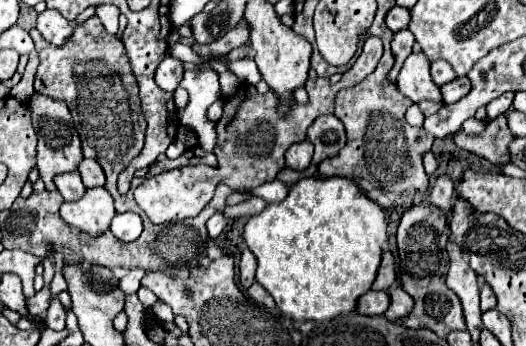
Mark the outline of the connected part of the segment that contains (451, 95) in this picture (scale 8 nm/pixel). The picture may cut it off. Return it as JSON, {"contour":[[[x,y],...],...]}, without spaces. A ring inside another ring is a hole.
{"contour":[[[458,77],[458,79],[450,81],[450,83],[446,83],[444,87],[440,87],[444,103],[456,103],[456,101],[460,101],[464,97],[464,93],[468,93],[468,89],[472,89],[468,77]]]}

